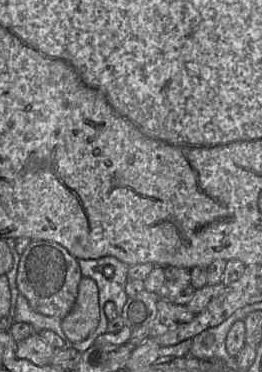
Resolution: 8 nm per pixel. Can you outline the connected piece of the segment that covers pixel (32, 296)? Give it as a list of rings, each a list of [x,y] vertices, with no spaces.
[[[32,240],[19,261],[17,288],[34,311],[63,319],[75,304],[82,278],[78,259],[66,248],[52,241]]]

